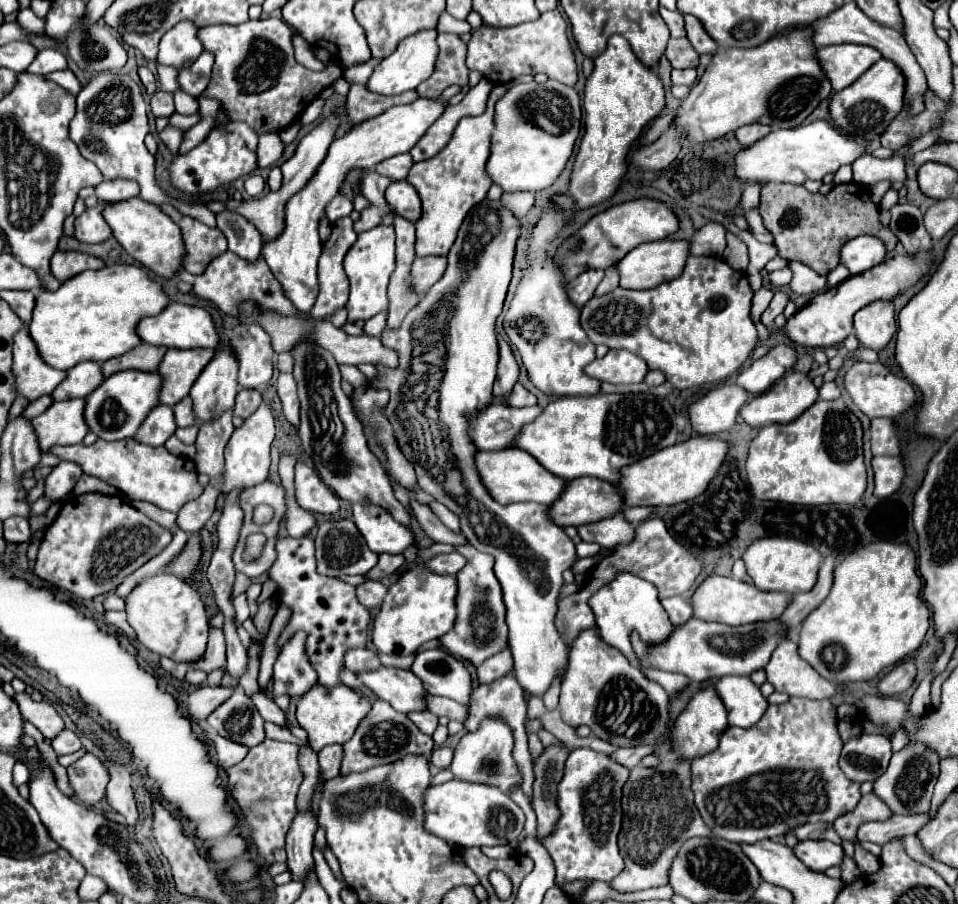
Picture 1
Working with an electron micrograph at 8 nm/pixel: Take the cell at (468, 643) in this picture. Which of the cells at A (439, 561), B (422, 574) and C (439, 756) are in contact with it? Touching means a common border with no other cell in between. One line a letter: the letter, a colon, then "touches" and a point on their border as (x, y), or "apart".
A: touches (464, 557)
B: touches (455, 608)
C: apart

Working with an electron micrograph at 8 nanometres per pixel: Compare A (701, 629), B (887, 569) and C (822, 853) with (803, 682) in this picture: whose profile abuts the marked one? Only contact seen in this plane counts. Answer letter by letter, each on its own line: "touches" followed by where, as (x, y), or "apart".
A: touches (773, 651)
B: touches (813, 667)
C: apart

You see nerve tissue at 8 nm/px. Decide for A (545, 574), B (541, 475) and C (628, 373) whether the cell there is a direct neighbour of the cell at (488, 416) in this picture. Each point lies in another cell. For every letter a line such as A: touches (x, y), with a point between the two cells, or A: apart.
A: touches (469, 425)
B: touches (496, 449)
C: apart

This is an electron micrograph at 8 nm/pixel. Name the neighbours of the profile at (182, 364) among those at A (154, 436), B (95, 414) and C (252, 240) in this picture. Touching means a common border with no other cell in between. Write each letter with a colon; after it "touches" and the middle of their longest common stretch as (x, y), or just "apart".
A: touches (166, 404)
B: touches (162, 385)
C: apart

